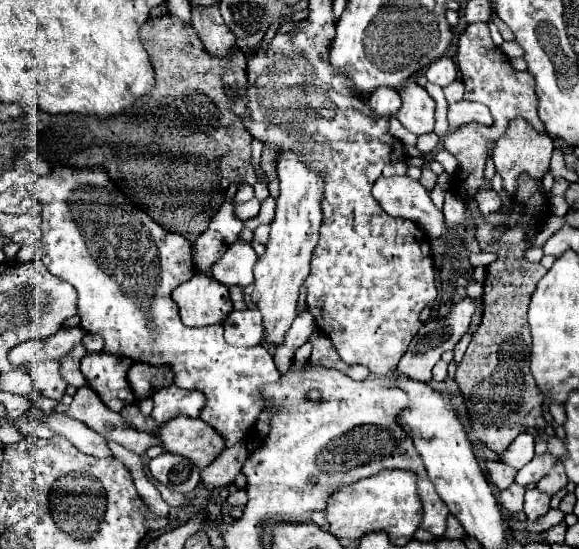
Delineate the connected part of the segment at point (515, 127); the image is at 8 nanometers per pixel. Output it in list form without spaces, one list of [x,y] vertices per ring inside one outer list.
[[[518,117],[510,119],[506,133],[496,141],[496,149],[492,155],[492,159],[496,163],[496,171],[504,179],[504,189],[510,195],[514,195],[520,173],[528,173],[530,177],[544,177],[550,167],[552,151],[554,151],[554,141],[546,131],[544,133],[536,131],[526,119],[518,119]]]

